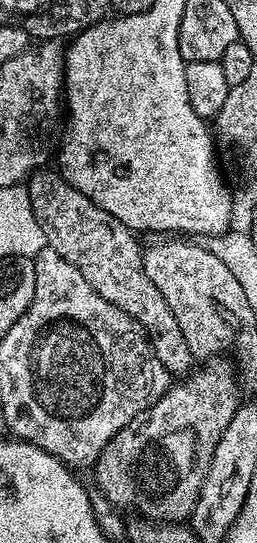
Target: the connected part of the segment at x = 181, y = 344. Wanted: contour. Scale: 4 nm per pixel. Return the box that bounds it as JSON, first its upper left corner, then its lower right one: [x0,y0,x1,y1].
[26,170,194,376]

